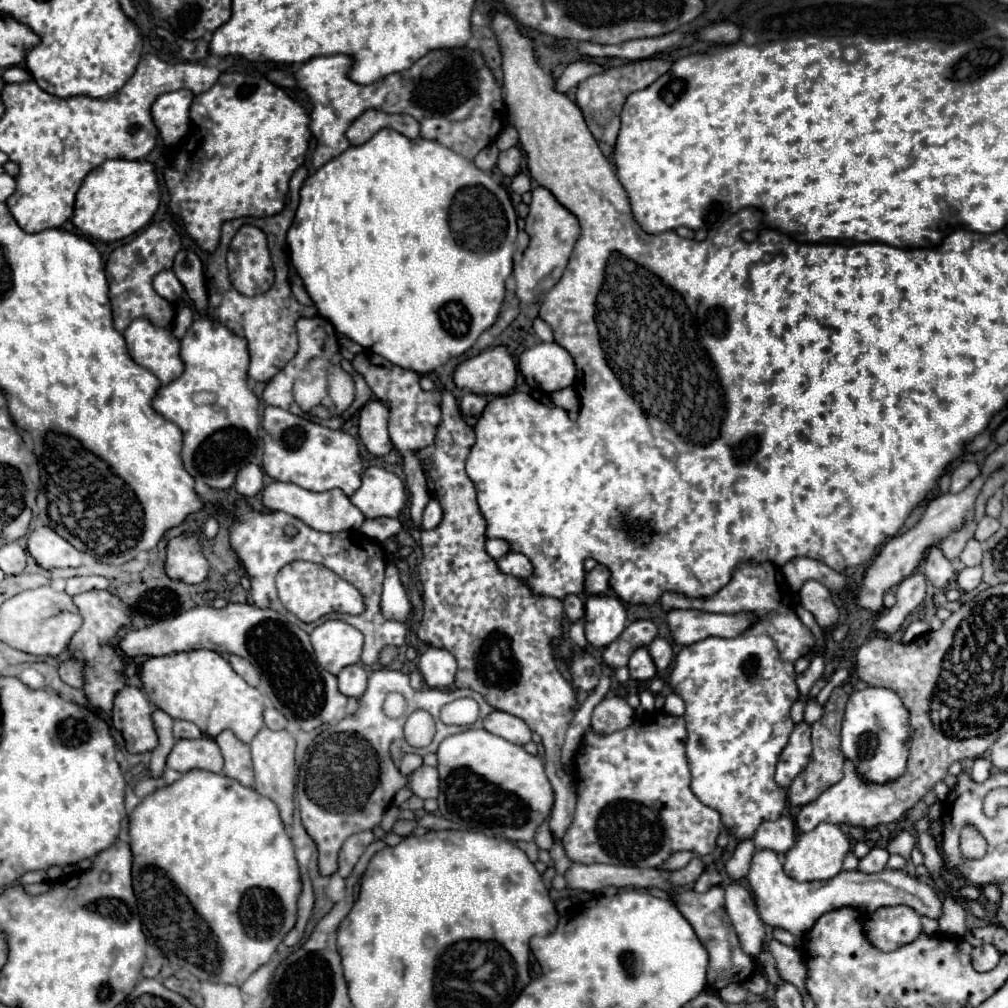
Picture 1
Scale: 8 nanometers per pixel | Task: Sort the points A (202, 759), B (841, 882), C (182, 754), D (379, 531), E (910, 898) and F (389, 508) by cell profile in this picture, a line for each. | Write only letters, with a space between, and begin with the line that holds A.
A C
B E
D
F

